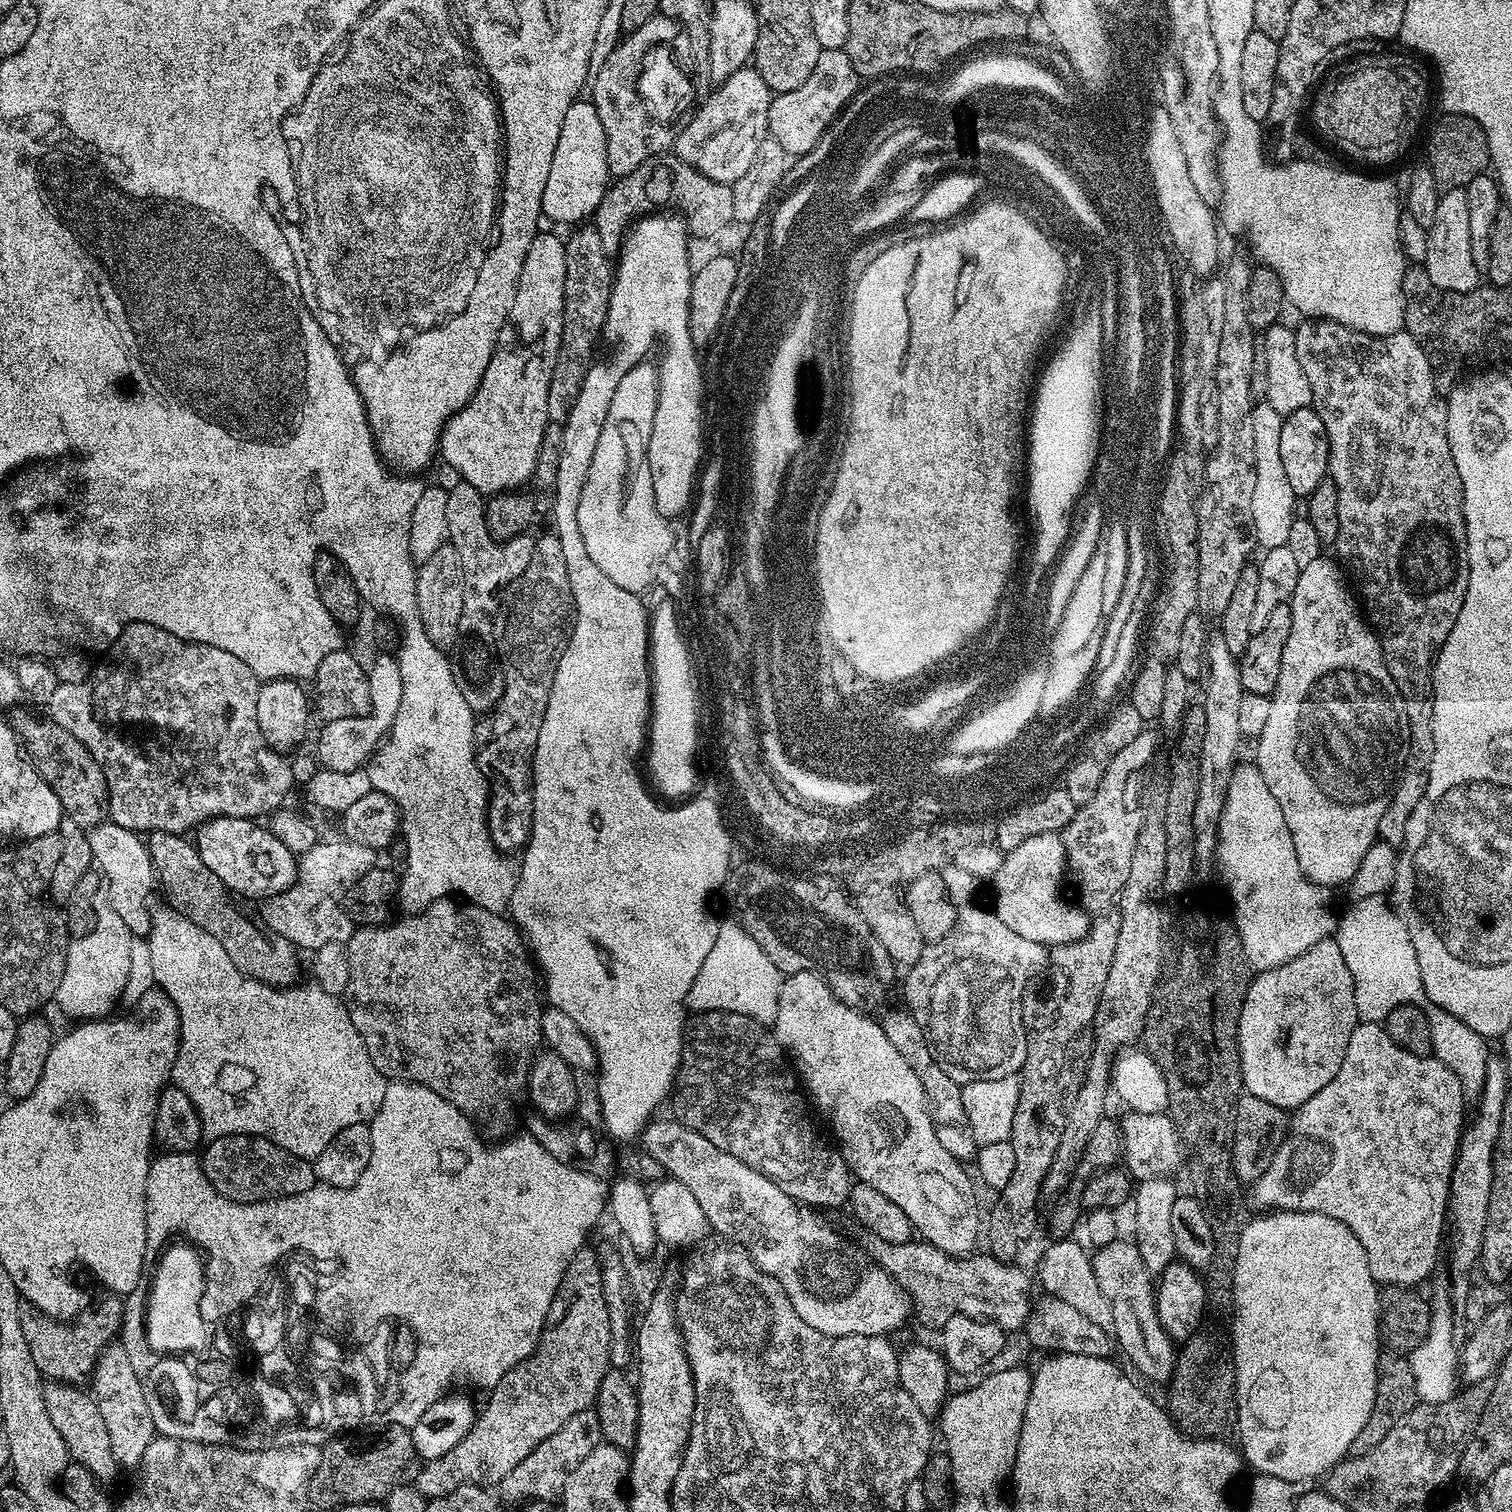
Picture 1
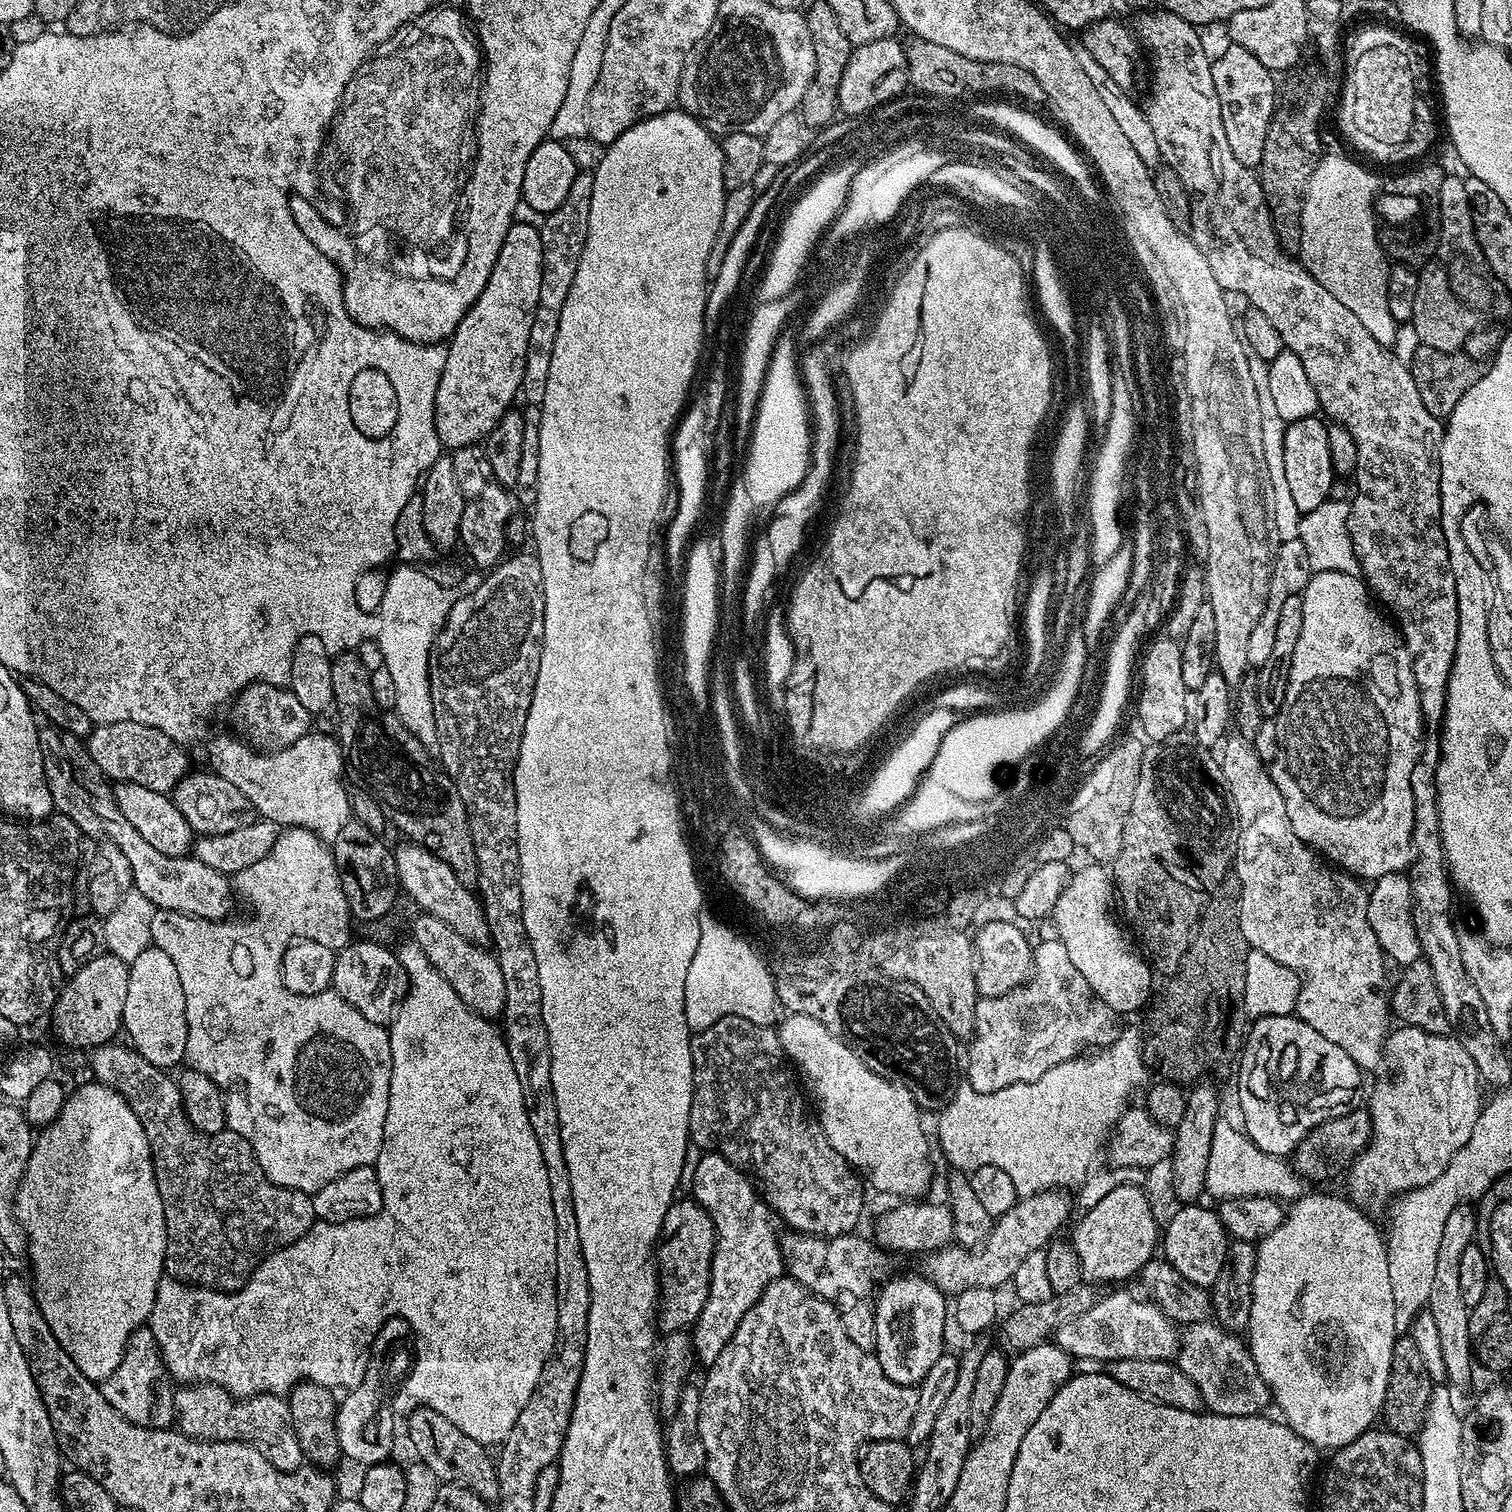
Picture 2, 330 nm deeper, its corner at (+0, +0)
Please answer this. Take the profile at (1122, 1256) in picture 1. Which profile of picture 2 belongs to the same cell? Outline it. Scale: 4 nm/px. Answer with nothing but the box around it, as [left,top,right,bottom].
[1175,1322,1272,1416]

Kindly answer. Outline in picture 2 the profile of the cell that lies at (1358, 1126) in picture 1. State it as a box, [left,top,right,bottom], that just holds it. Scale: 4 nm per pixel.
[1347,1026,1482,1206]

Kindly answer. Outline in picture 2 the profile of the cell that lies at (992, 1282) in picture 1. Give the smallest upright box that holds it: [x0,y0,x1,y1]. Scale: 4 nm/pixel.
[1054,1292,1181,1362]

